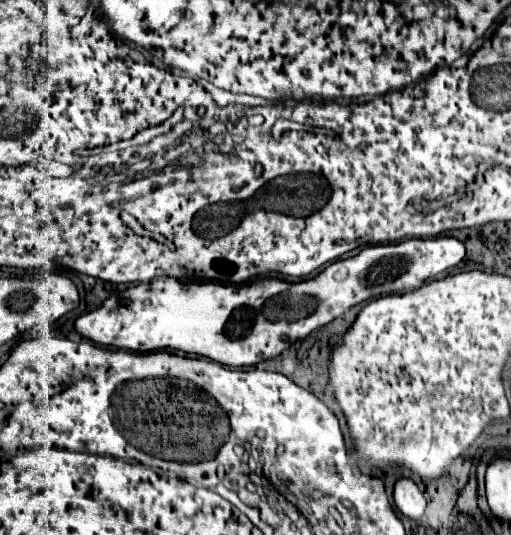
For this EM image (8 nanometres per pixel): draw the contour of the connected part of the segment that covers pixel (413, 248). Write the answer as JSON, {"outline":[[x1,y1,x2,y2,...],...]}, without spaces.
{"outline":[[434,237,434,239,406,239,392,245,374,245,362,249,350,259,342,259,326,267,320,275,300,283,288,283,282,279,266,277,244,285,222,285,222,283,183,283,172,277,156,277,148,283,130,283,122,293,108,297,102,307,76,319,76,331,98,343,128,351,182,351,188,355,208,357,226,367,250,367,260,361,278,357,290,343,304,339,312,331,324,327,326,323,342,317,346,311,364,303,368,299,406,293,418,289,430,277,458,265,464,259,464,243,454,237]]}

